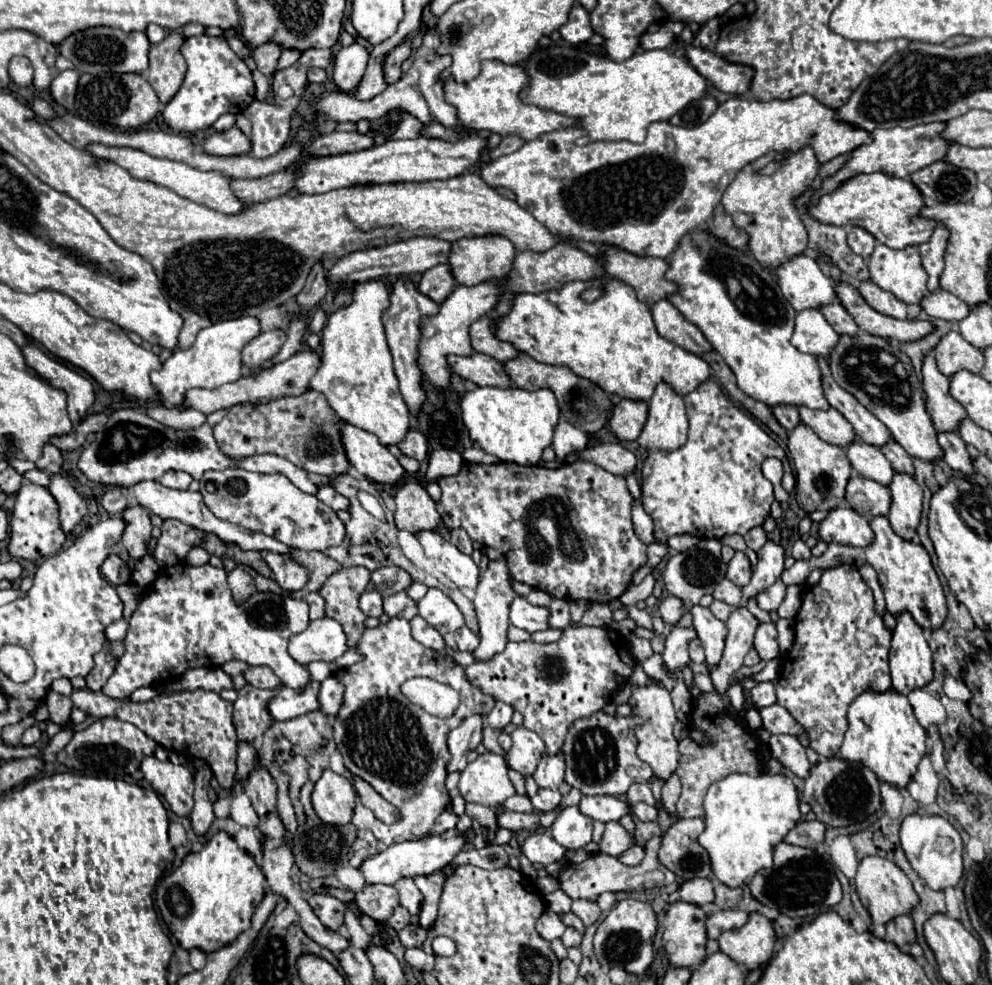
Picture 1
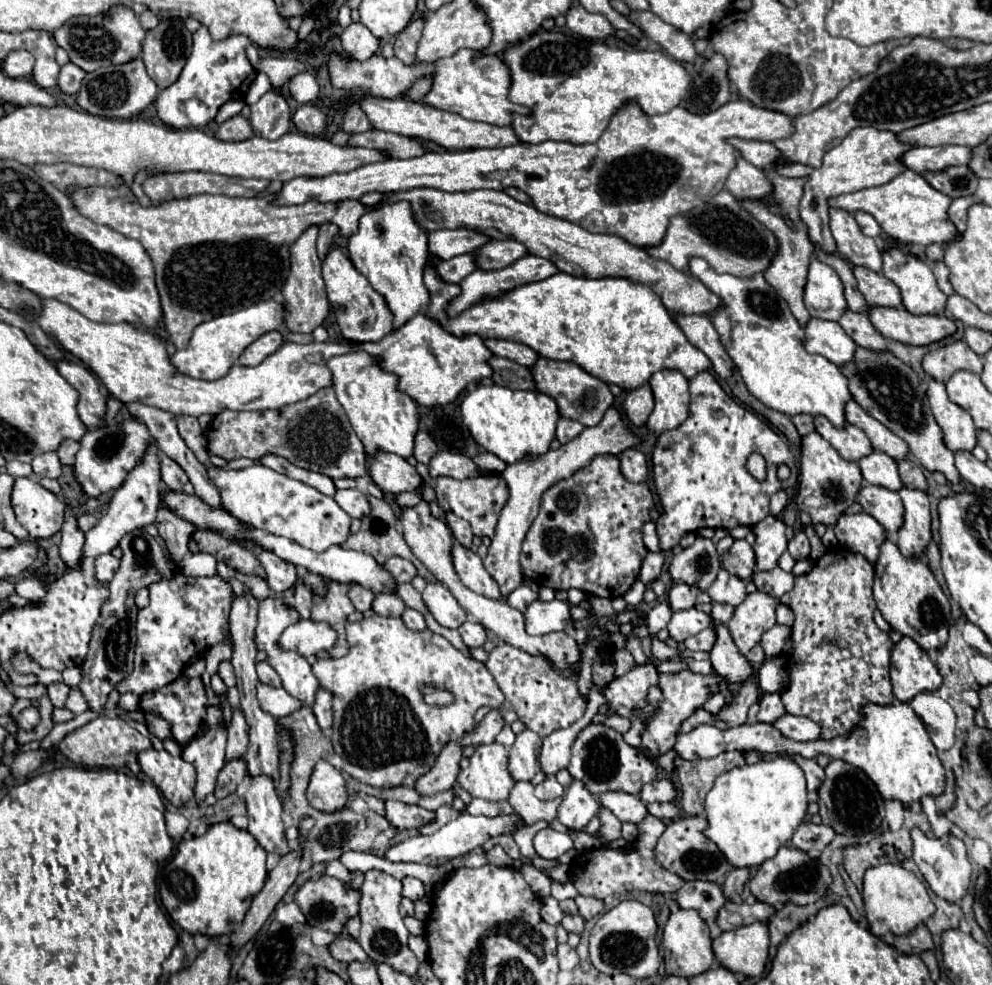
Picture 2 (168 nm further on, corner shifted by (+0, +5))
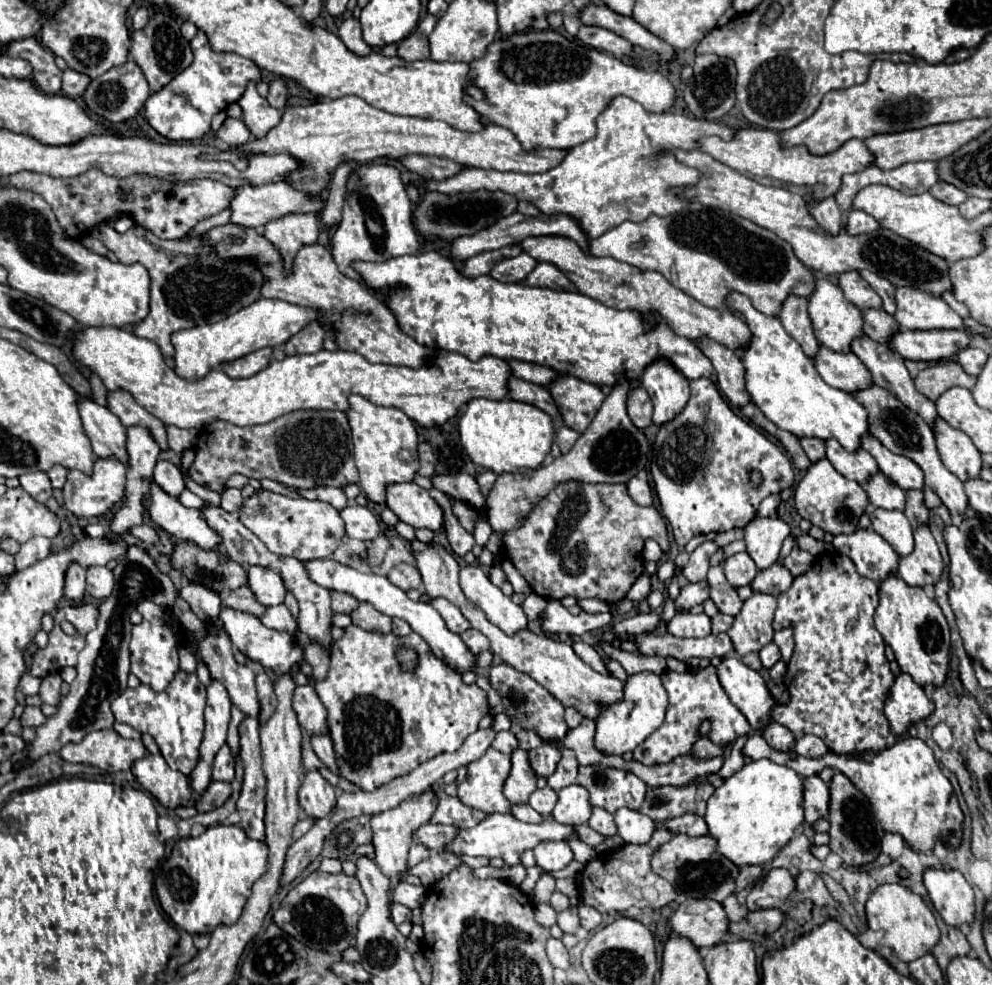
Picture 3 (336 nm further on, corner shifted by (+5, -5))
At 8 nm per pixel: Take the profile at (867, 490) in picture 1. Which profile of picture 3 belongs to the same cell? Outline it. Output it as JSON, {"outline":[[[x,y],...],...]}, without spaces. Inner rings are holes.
{"outline":[[[870,507],[868,517],[872,521],[872,529],[882,535],[898,555],[908,555],[914,549],[912,525],[902,511]]]}

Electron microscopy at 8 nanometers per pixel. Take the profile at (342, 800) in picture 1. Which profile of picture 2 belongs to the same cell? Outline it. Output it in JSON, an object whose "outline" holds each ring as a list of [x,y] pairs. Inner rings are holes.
{"outline":[[[319,761],[309,779],[307,801],[311,807],[325,813],[343,809],[347,803],[347,783],[343,773],[331,763]]]}

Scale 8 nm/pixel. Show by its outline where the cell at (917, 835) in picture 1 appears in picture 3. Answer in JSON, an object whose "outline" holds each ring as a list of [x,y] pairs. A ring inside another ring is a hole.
{"outline":[[[926,869],[924,885],[946,925],[968,925],[974,917],[974,891],[956,869]]]}

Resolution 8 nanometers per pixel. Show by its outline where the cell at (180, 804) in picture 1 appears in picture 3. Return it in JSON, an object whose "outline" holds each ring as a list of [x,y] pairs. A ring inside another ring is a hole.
{"outline":[[[144,755],[132,765],[132,773],[138,783],[150,791],[160,805],[168,809],[176,809],[180,805],[188,805],[192,797],[192,789],[188,777],[180,771],[168,767],[162,755]]]}

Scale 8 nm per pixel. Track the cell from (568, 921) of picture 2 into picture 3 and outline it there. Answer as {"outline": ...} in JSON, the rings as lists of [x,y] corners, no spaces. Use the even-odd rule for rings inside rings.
{"outline":[[[570,907],[562,913],[558,913],[558,927],[564,931],[564,933],[576,933],[578,927],[580,927],[580,919],[578,919],[578,909],[576,907]]]}

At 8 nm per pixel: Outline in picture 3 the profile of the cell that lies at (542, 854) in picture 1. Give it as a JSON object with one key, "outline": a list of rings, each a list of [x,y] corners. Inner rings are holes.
{"outline":[[[544,841],[542,845],[534,847],[536,863],[546,871],[564,869],[574,857],[566,841]]]}

